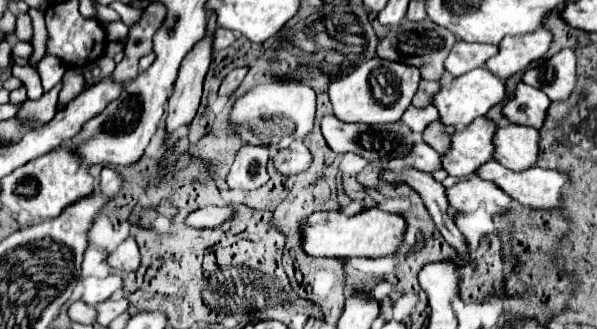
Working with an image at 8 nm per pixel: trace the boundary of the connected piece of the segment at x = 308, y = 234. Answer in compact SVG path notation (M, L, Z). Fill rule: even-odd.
M366 209L356 215L346 215L344 211L320 211L302 219L300 223L300 239L302 251L312 257L384 257L400 251L404 243L404 219L386 213L380 209Z

